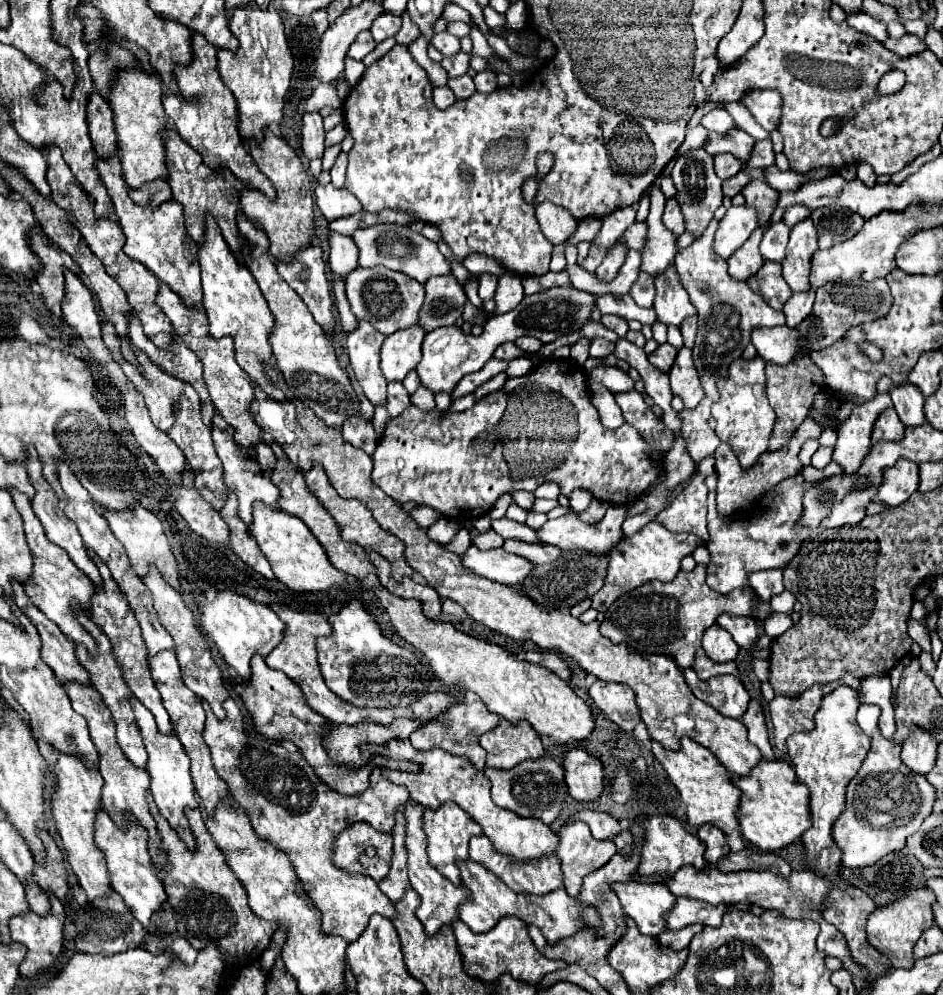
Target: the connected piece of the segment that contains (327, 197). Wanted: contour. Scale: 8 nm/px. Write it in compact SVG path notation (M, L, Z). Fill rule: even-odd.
M317 185L315 201L327 221L339 219L343 215L353 215L361 211L361 203L347 189L335 189L329 185Z

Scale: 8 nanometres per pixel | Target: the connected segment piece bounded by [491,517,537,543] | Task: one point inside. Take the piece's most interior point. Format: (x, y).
(508, 529)

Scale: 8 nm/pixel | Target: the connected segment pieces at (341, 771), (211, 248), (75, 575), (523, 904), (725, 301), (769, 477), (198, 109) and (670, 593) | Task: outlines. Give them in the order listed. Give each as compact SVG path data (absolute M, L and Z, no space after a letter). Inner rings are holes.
M253 655L253 665L251 665L251 677L245 683L233 681L233 689L239 693L251 721L253 727L259 735L263 735L265 739L271 741L293 741L295 747L301 751L301 755L307 759L307 763L311 763L311 767L315 769L315 775L319 775L319 779L323 779L323 783L331 785L333 789L337 789L339 793L361 793L367 783L369 783L369 773L373 767L389 767L389 769L401 769L401 771L419 771L419 767L415 763L405 763L405 761L393 761L393 759L373 759L371 763L367 763L361 769L351 769L351 767L337 767L333 765L333 761L329 759L327 751L321 745L321 737L325 733L331 731L331 727L327 727L327 721L317 715L315 711L311 711L301 695L301 689L295 687L295 683L283 675L281 671L269 669L263 661L261 655Z
M207 213L205 215L205 239L199 247L199 265L201 265L201 283L203 283L203 307L209 319L211 337L233 337L235 357L239 367L273 399L283 401L283 391L275 389L273 383L265 377L263 365L273 365L273 353L269 347L269 331L273 327L273 315L263 299L257 281L249 269L231 253L225 243L219 225Z
M9 491L11 497L13 497L13 503L23 519L23 529L25 529L25 539L27 539L27 545L33 553L33 571L31 571L31 579L27 579L27 585L25 591L27 591L27 597L33 601L33 605L45 613L47 619L51 619L71 641L75 643L81 643L85 647L95 647L95 641L93 637L79 625L79 621L75 619L75 613L69 609L71 605L71 599L79 601L83 607L85 607L85 613L89 615L89 601L91 601L91 595L93 595L93 583L91 579L79 571L73 561L69 559L69 555L61 549L61 547L55 547L51 541L47 541L45 537L45 531L43 531L43 525L39 523L39 519L35 517L33 509L31 509L31 501L27 499L27 495L19 493L19 491Z
M471 859L467 861L459 861L457 863L459 871L461 871L461 881L463 885L471 891L469 893L469 899L467 903L461 903L459 905L459 919L463 923L469 925L469 929L473 933L485 933L489 929L495 927L495 923L505 917L505 915L515 915L519 917L523 923L533 923L541 929L543 937L547 939L547 943L557 943L559 939L565 939L569 935L575 935L577 931L581 931L585 925L589 927L595 927L599 923L599 913L569 897L567 891L561 887L561 889L555 889L547 895L529 895L529 893L515 893L511 891L503 881L497 879L497 875L493 875L489 869L485 869L481 863L475 863Z
M713 219L707 227L707 231L703 233L701 239L697 239L693 245L689 245L687 249L679 251L679 255L675 257L675 267L677 273L681 275L681 283L685 287L685 291L691 297L691 303L697 307L697 315L699 315L699 331L697 331L697 339L695 339L695 347L693 347L693 363L695 369L699 371L699 379L701 379L701 387L705 391L707 397L711 397L713 401L717 399L717 379L723 379L727 375L727 367L741 357L741 353L745 351L745 347L749 345L749 331L757 329L757 327L775 327L775 325L785 325L785 315L781 311L771 309L763 299L759 299L759 295L755 295L745 281L735 281L727 275L727 261L719 259L713 253L713 237L717 231L717 221Z
M807 417L801 423L799 431L789 439L787 449L781 449L781 451L775 451L775 453L763 453L759 457L759 461L751 469L741 469L737 459L735 459L735 453L731 451L731 447L727 447L727 443L721 443L717 447L717 451L715 451L715 459L717 459L715 469L717 469L717 479L719 479L719 485L717 485L717 509L719 509L719 515L733 515L735 511L747 509L749 505L759 501L767 491L771 491L771 487L775 487L777 483L781 483L787 477L795 477L797 473L801 473L803 465L799 461L799 451L801 451L803 443L807 439L817 439L819 435L821 435L821 427L817 423L813 423L813 419Z
M193 33L193 59L187 67L175 67L175 81L179 83L179 95L163 93L163 107L167 117L173 121L179 137L201 153L203 163L219 169L227 167L233 175L253 187L263 191L269 199L275 199L273 183L255 167L253 157L249 155L239 129L237 129L237 103L231 97L231 91L223 85L217 71L217 49L199 33Z
M697 565L691 573L679 571L679 575L669 581L651 581L645 583L631 593L625 593L619 597L605 615L605 621L601 623L601 633L611 639L613 643L627 643L629 647L637 651L647 651L647 653L667 653L675 657L677 665L681 669L691 667L695 651L701 647L701 637L707 627L711 627L721 613L731 613L731 615L751 615L751 605L753 605L753 593L749 589L735 589L727 595L721 595L713 589L707 587L707 567ZM649 605L659 605L659 615L661 619L655 625L655 619L651 619L647 607ZM633 613L635 619L627 625L619 623L619 615Z

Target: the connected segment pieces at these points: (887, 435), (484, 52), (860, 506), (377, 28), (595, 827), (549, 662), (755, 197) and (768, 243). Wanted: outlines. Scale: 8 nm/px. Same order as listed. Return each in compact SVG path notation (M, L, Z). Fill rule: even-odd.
M887 409L883 415L879 415L875 427L873 427L873 445L879 441L899 441L905 433L905 427L895 415L895 409Z
M471 27L471 41L473 41L473 55L477 57L483 57L483 59L501 59L493 47L487 43L485 35L479 31L479 27Z
M871 487L869 491L855 491L851 495L847 495L847 499L835 503L835 507L831 507L831 513L827 515L827 519L823 519L823 525L819 525L821 529L833 529L833 527L841 527L841 525L857 525L863 517L865 517L865 509L871 501L871 497L875 495L875 487Z
M381 13L375 21L373 21L373 27L371 27L371 33L373 33L373 39L377 43L385 41L387 37L395 37L395 33L399 31L401 27L401 17L399 15L391 15L391 13Z
M581 811L577 815L573 815L567 823L573 823L573 821L583 821L591 827L591 833L595 839L603 841L603 839L615 839L615 835L619 835L621 831L621 825L617 819L613 819L611 815L607 813L599 813L599 811Z
M531 651L531 653L525 653L525 661L529 663L537 663L541 667L547 667L549 671L553 671L555 675L559 675L561 679L569 681L571 675L573 675L573 669L567 665L567 661L555 653L555 651Z
M753 179L745 189L743 189L743 197L747 201L747 205L755 207L755 211L759 211L759 227L765 229L771 221L771 215L777 207L777 199L779 199L779 191L775 191L773 187L769 187L765 181Z
M779 221L779 223L771 223L765 233L763 233L763 241L761 241L761 255L767 261L783 261L785 259L785 247L787 247L787 239L789 239L789 227Z

